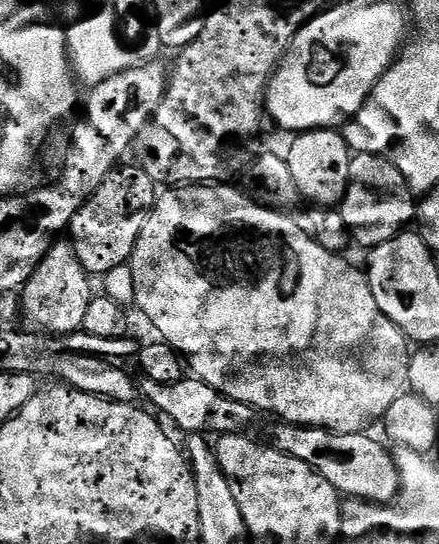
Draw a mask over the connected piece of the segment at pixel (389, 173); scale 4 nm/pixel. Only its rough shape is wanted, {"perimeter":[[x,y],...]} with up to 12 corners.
{"perimeter":[[356,154],[341,204],[370,249],[416,218],[417,199],[390,159]]}

